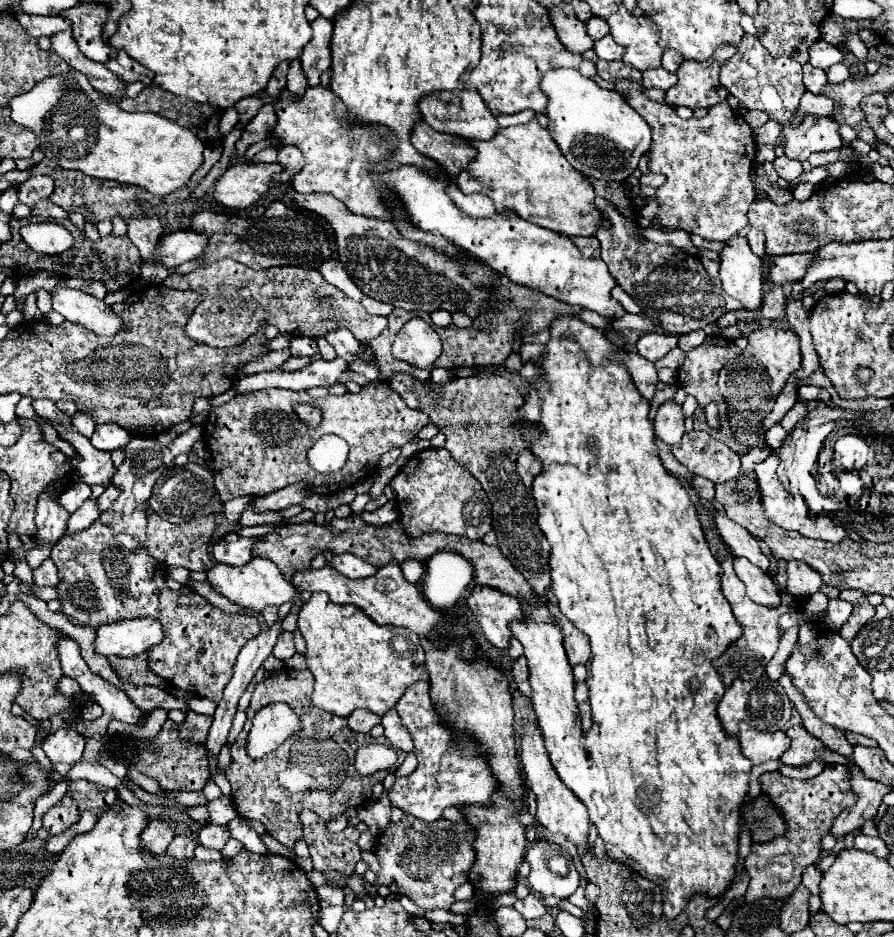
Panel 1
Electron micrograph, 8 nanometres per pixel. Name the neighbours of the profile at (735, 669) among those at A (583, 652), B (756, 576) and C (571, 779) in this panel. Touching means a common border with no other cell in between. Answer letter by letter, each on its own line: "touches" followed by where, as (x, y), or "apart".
A: apart
B: touches (749, 596)
C: touches (735, 619)

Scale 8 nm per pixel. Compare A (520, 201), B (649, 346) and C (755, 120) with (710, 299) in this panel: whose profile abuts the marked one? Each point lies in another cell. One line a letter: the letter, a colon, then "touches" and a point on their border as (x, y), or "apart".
A: touches (597, 209)
B: touches (670, 333)
C: apart

